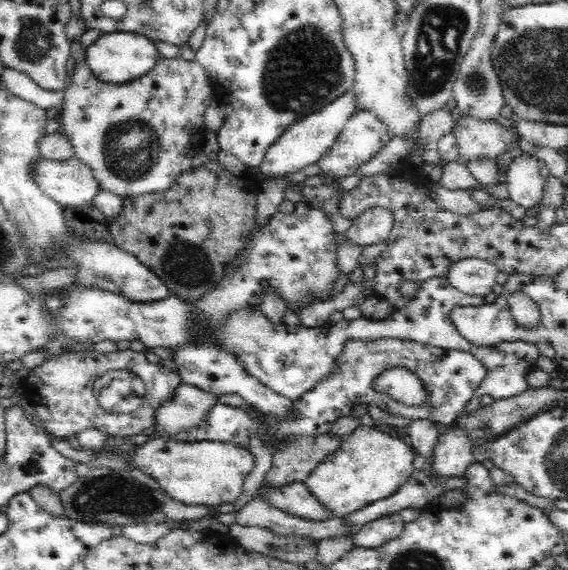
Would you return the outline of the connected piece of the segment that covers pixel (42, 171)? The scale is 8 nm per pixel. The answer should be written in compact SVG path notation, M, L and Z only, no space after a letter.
M75 156L63 160L39 159L35 163L35 182L61 207L87 209L99 189L92 169Z

